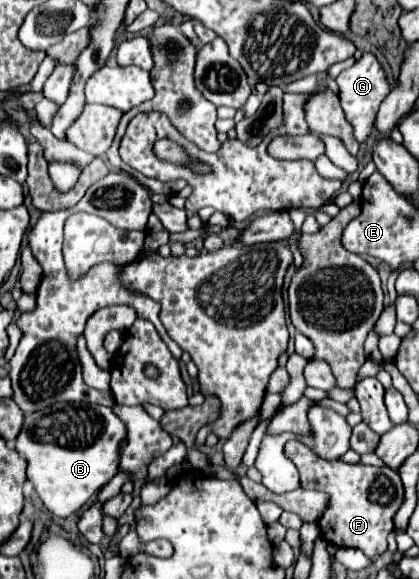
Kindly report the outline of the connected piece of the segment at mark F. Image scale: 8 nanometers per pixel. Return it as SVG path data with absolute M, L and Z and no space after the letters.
M291 440L285 444L285 456L297 466L301 474L301 488L321 490L329 496L329 508L321 516L319 530L321 536L339 548L359 548L367 558L379 556L387 550L387 534L393 530L393 516L403 502L403 484L395 470L383 466L347 464L343 460L319 458L311 448L301 444L301 440Z

